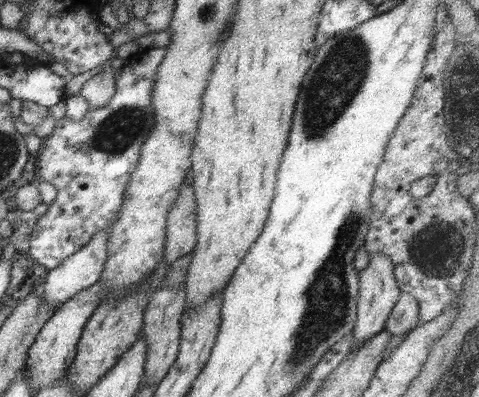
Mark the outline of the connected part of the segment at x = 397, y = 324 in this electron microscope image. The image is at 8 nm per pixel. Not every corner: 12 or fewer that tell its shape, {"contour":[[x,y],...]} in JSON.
{"contour":[[400,294],[385,325],[392,335],[420,322],[419,302]]}

